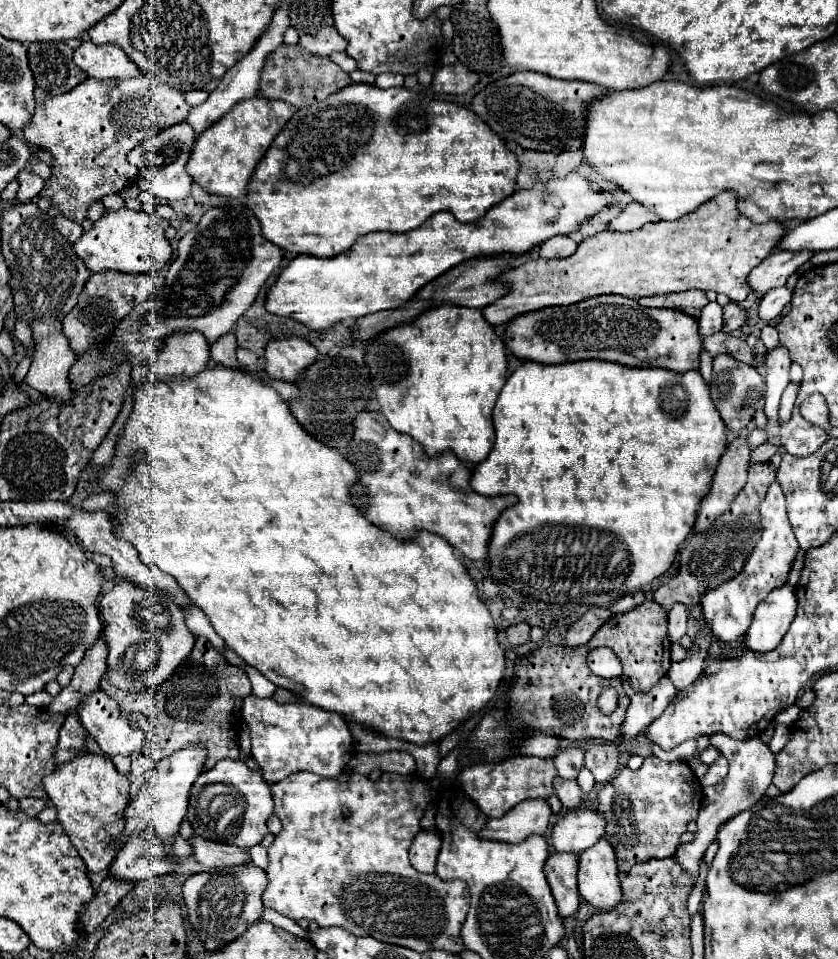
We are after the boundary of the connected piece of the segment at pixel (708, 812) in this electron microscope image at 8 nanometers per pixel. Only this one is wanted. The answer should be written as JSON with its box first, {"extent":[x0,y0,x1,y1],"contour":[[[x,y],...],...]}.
{"extent":[673,734,777,882],"contour":[[[713,734],[711,736],[711,746],[715,746],[729,760],[729,774],[721,784],[709,786],[705,790],[705,798],[701,802],[699,816],[695,820],[697,832],[693,834],[693,840],[689,844],[677,846],[677,850],[673,854],[673,860],[679,862],[681,870],[693,882],[697,882],[697,878],[699,878],[699,866],[701,866],[701,860],[703,860],[703,852],[715,840],[719,824],[727,822],[727,818],[731,818],[731,814],[739,814],[739,810],[747,810],[749,806],[753,806],[765,794],[765,790],[769,788],[769,784],[775,776],[775,768],[777,768],[775,754],[769,750],[769,746],[759,736],[745,738],[745,740],[735,740],[735,738],[727,738],[727,734]]]}

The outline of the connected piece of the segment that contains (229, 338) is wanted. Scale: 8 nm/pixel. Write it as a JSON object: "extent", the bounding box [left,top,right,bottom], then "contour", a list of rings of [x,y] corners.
{"extent":[211,332,239,366],"contour":[[[229,332],[229,334],[223,334],[217,342],[213,342],[211,346],[211,360],[215,364],[225,364],[225,366],[239,366],[237,358],[235,358],[235,352],[237,352],[237,340],[235,340],[235,334]]]}

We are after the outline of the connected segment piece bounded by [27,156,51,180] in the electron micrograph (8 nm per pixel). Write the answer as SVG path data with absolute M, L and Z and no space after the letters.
M33 156L33 158L29 160L29 166L27 166L27 168L29 168L33 174L41 176L43 180L47 180L47 178L51 176L51 174L49 174L49 172L51 172L51 168L49 168L45 162L41 162L37 156Z

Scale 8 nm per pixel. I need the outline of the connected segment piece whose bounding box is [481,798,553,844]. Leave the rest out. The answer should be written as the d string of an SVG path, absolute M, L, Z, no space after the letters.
M543 798L525 800L519 806L511 808L501 818L489 820L481 836L489 840L517 844L529 834L545 834L551 814L553 812Z

